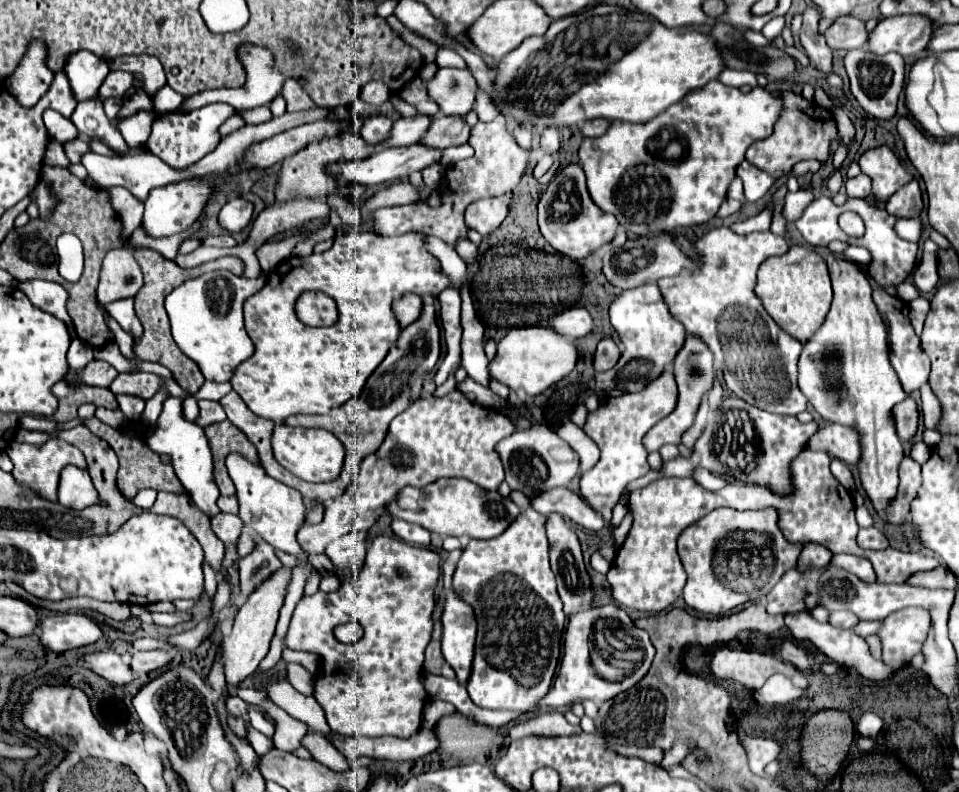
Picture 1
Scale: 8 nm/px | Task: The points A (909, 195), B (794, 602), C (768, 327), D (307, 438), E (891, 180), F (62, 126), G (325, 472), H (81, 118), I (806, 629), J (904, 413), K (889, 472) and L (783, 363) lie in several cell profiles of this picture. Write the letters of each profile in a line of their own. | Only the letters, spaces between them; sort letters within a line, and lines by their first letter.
A
B
C L
D G
E
F
H
I
J
K

